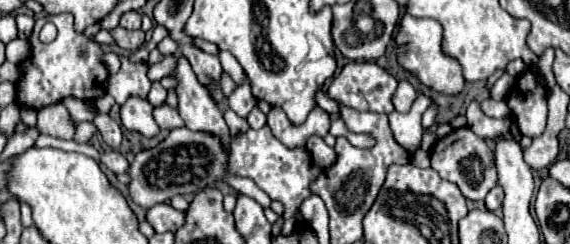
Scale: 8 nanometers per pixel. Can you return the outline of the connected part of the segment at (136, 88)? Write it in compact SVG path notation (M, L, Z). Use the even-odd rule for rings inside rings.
M127 59L121 61L121 69L111 75L109 85L107 85L107 93L119 103L123 105L131 95L143 97L147 99L147 93L151 89L151 81L147 77L147 69L149 65L145 63L131 63Z

